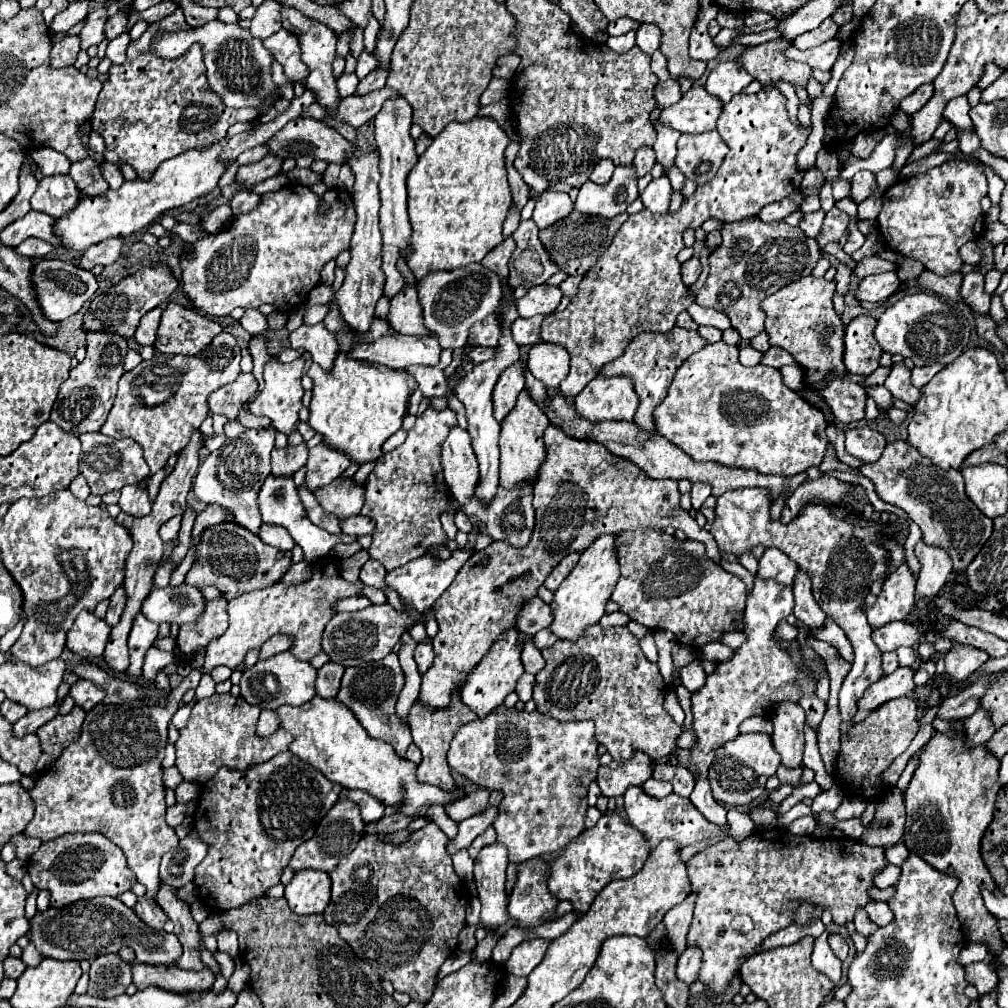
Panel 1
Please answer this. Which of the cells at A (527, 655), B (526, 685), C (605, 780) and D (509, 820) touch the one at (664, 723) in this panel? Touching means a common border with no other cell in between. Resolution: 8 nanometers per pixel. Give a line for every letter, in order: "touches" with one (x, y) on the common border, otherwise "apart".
A: touches (544, 661)
B: touches (534, 686)
C: touches (635, 751)
D: touches (572, 720)

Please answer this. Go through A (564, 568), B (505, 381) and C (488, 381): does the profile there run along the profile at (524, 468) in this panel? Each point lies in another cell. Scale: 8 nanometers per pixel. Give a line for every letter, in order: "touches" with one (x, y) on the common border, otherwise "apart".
A: apart
B: touches (514, 405)
C: touches (499, 453)

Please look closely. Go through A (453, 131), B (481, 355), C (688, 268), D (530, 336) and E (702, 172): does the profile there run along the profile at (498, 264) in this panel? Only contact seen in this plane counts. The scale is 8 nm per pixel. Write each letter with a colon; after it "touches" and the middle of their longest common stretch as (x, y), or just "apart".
A: touches (492, 249)
B: apart
C: apart
D: apart
E: apart

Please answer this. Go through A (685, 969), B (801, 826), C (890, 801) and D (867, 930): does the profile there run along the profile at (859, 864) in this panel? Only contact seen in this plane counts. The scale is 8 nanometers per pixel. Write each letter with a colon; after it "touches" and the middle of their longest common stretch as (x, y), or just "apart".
A: touches (701, 957)
B: touches (797, 833)
C: touches (871, 845)
D: touches (856, 912)

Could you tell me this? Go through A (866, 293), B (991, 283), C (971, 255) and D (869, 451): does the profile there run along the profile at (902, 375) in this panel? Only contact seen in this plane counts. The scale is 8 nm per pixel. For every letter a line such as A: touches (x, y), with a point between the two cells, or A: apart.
A: apart
B: apart
C: apart
D: apart

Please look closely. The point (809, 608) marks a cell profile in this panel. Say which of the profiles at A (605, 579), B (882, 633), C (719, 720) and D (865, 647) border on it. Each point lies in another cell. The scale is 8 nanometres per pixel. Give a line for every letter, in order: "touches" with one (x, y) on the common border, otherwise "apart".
A: apart
B: apart
C: touches (793, 599)
D: touches (812, 593)

